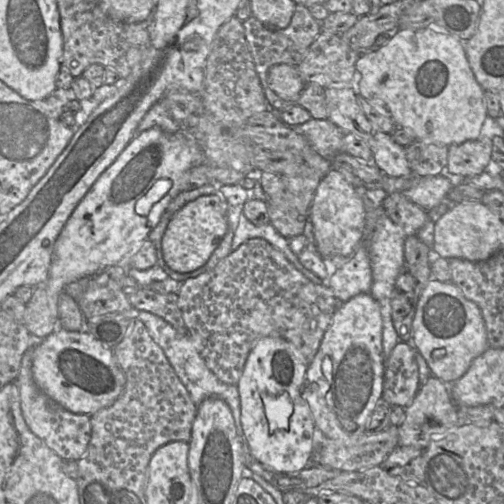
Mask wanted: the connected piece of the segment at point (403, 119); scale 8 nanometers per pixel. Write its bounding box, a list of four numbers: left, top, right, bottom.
[355,26,488,145]

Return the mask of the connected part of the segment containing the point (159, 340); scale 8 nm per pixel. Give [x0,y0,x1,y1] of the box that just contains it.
[136,310,245,440]

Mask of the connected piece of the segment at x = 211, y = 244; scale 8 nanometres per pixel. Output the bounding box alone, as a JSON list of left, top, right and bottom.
[162,194,229,273]

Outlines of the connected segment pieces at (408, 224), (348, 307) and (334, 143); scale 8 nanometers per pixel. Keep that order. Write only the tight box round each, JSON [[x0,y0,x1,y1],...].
[[381,192,429,236],[302,293,385,444],[291,118,345,163]]

